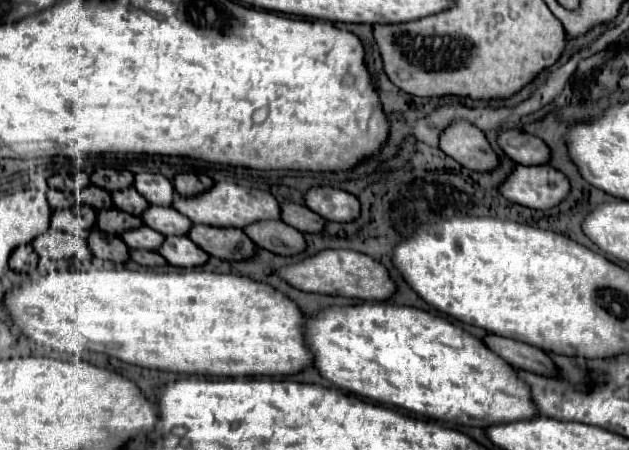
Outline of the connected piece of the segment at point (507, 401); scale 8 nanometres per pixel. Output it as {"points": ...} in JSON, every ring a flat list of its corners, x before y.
{"points":[[365,301,345,307,331,305,317,313,305,313,303,339,311,353,311,365,323,379,347,393,361,395,377,403,401,407,429,419,471,427,487,427,537,415,529,399,529,387,513,373,507,361,493,351,487,351,483,341,461,327,423,309,403,307,391,301]]}

